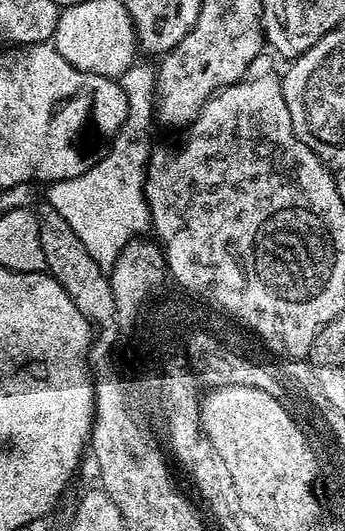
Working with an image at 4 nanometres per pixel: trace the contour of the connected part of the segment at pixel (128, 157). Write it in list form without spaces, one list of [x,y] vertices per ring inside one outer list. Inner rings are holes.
[[[137,63],[124,72],[119,78],[120,86],[124,88],[124,94],[128,100],[128,114],[126,123],[117,131],[116,136],[111,138],[112,150],[97,160],[90,171],[78,175],[67,186],[68,197],[64,205],[59,206],[61,215],[72,223],[72,227],[78,238],[82,239],[83,246],[100,268],[111,271],[116,266],[116,260],[122,255],[122,251],[131,241],[143,238],[144,232],[149,232],[152,224],[152,212],[148,210],[148,199],[144,194],[144,181],[148,178],[148,166],[153,156],[152,150],[152,125],[154,126],[154,114],[156,111],[156,69],[153,66]]]

